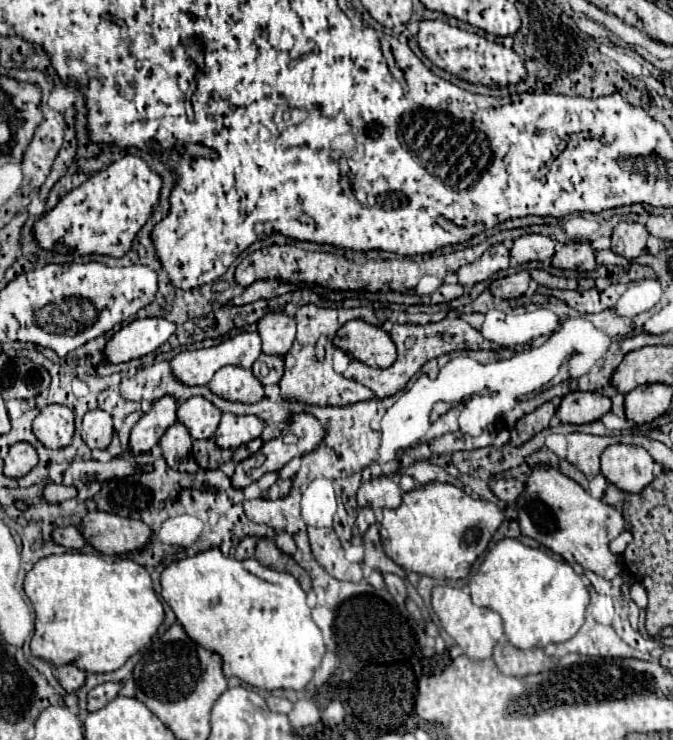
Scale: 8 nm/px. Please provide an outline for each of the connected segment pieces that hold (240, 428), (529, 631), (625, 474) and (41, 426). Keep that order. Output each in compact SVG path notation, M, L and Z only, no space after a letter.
M224 413L220 425L214 433L214 443L220 449L236 449L240 445L250 443L252 439L262 435L264 421L256 415L228 415Z
M516 539L498 541L470 579L468 587L474 605L500 613L508 641L522 651L538 649L540 653L546 653L550 645L556 645L558 651L558 645L576 635L582 627L590 603L588 587L566 561L558 561L540 549L526 547Z
M612 445L602 453L602 475L626 493L640 493L654 479L654 459L642 447Z
M48 405L38 413L32 429L44 447L68 447L74 435L74 413L64 405Z

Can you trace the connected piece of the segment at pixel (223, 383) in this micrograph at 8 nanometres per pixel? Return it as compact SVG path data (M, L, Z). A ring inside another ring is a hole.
M226 365L222 367L210 381L208 389L228 401L238 401L238 403L256 403L264 397L264 387L256 383L256 377L252 375L250 369Z

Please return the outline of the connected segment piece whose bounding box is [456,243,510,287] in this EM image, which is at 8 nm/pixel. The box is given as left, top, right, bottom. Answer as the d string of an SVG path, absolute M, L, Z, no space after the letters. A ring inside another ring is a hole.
M502 243L492 245L478 261L464 265L464 267L460 267L460 271L456 271L458 283L462 287L472 287L472 285L492 277L494 273L508 269L508 265L510 265L510 251Z

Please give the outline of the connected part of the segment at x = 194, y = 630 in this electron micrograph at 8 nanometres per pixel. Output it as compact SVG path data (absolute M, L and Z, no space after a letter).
M208 549L168 565L160 577L160 583L164 601L172 607L188 637L222 655L226 677L238 677L242 683L266 691L304 689L326 655L322 631L310 617L306 593L298 581L288 573L262 567L256 559L236 561L222 555L220 549Z

